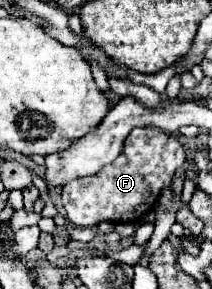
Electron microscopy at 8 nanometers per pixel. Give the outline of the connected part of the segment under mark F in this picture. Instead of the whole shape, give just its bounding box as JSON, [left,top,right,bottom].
[63,127,185,227]

